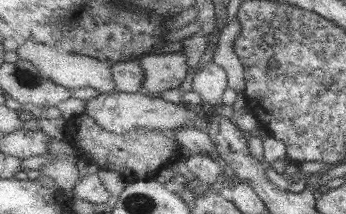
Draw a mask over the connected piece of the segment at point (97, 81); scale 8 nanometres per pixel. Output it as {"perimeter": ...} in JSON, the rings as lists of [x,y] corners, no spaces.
{"perimeter":[[[20,40],[17,50],[19,58],[27,62],[31,62],[41,74],[47,78],[51,78],[57,85],[61,85],[67,90],[83,89],[85,87],[93,88],[101,94],[117,92],[115,80],[113,80],[113,72],[111,72],[112,64],[109,61],[99,61],[94,57],[72,54],[65,51],[57,51],[49,45],[43,43],[35,43],[31,40]]]}

